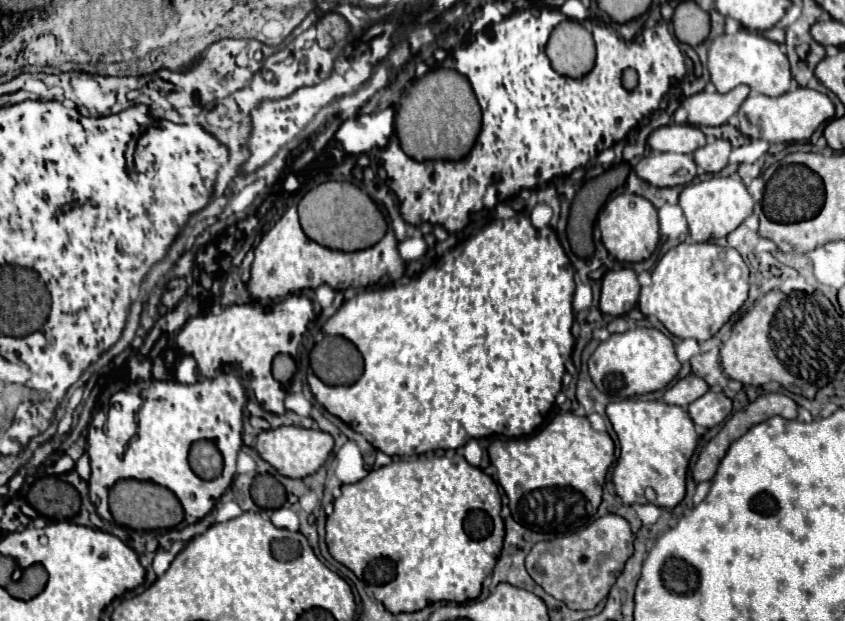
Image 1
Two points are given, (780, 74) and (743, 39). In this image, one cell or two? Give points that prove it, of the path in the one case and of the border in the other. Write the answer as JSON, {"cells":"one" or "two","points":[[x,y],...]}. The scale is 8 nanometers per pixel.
{"cells":"one","points":[[740,48]]}

